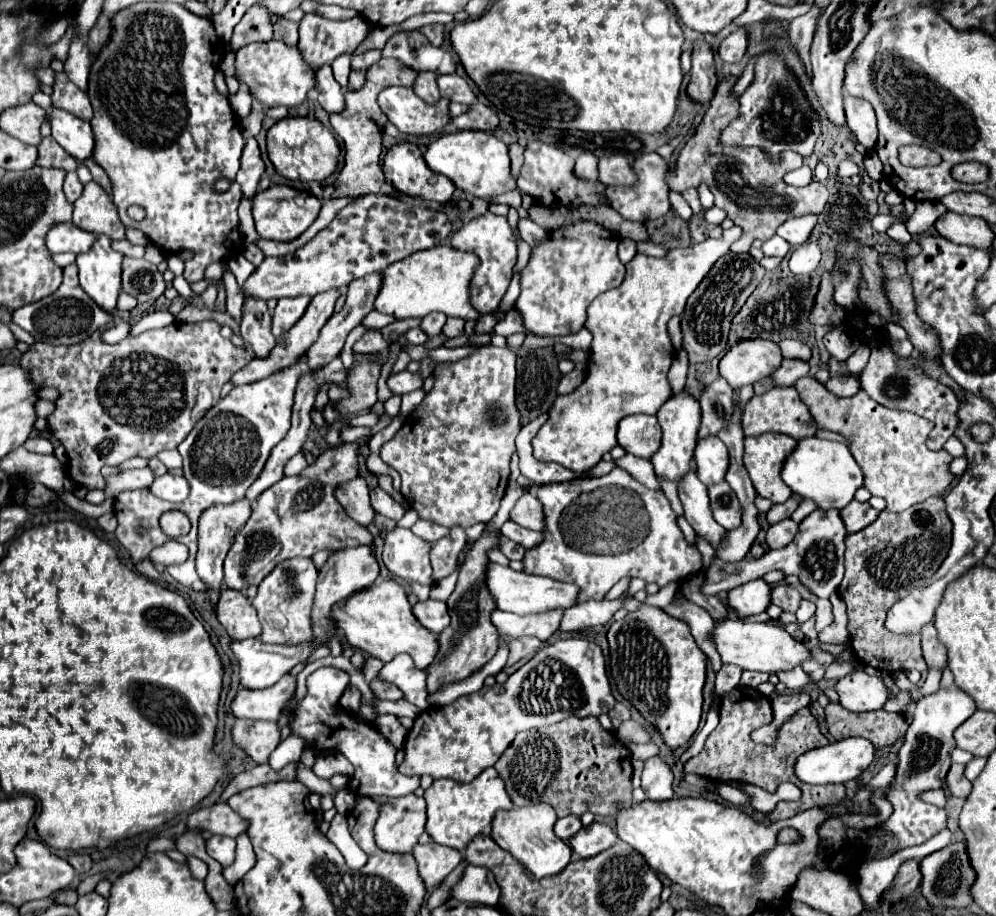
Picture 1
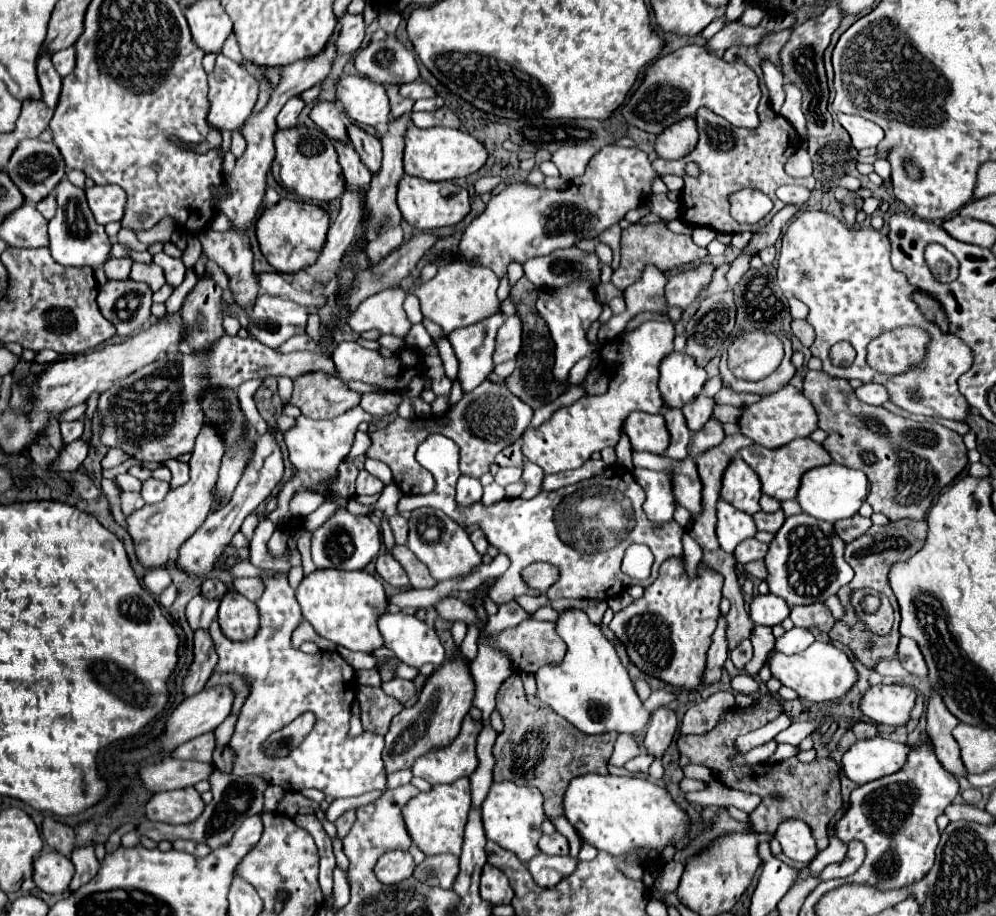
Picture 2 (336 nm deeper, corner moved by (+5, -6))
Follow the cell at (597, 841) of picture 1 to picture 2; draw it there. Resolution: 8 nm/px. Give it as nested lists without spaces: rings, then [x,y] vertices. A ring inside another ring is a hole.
[[[537,855],[527,863],[529,873],[533,875],[535,883],[541,887],[553,887],[557,885],[563,877],[571,875],[577,869],[577,859],[567,855],[567,857],[547,857],[547,855]]]

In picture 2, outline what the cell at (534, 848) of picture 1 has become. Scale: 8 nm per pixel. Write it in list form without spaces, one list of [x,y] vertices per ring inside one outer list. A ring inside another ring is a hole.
[[[493,783],[489,789],[487,799],[483,801],[481,807],[481,817],[483,817],[483,827],[487,839],[495,841],[507,851],[513,851],[519,861],[527,863],[531,857],[539,855],[539,837],[543,835],[541,823],[545,821],[543,813],[543,795],[535,787],[519,787],[513,783]]]

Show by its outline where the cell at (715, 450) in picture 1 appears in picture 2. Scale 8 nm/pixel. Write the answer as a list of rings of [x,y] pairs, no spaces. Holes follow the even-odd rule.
[[[733,457],[731,465],[727,465],[727,473],[723,473],[719,497],[749,515],[757,513],[761,497],[761,483],[757,473],[745,461]]]

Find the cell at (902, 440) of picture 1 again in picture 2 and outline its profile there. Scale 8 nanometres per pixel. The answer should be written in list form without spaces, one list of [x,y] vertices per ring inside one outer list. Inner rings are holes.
[[[807,371],[803,379],[803,395],[813,401],[819,417],[819,429],[827,433],[823,447],[835,463],[861,469],[873,489],[867,497],[873,511],[897,519],[923,519],[935,497],[951,485],[967,467],[967,449],[963,437],[939,423],[917,423],[897,417],[881,407],[861,403],[847,379],[829,377],[823,371]]]

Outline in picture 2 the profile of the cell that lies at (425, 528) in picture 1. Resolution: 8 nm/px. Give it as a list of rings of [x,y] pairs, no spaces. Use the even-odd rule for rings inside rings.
[[[393,515],[393,517],[389,517],[389,525],[393,529],[395,543],[405,545],[407,543],[407,519],[401,515]]]

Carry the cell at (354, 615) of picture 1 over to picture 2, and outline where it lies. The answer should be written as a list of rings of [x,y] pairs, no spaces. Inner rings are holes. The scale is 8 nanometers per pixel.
[[[317,569],[301,581],[295,597],[301,605],[303,617],[321,637],[333,641],[335,645],[363,653],[373,653],[383,647],[377,621],[387,613],[387,593],[375,575],[367,571]]]

